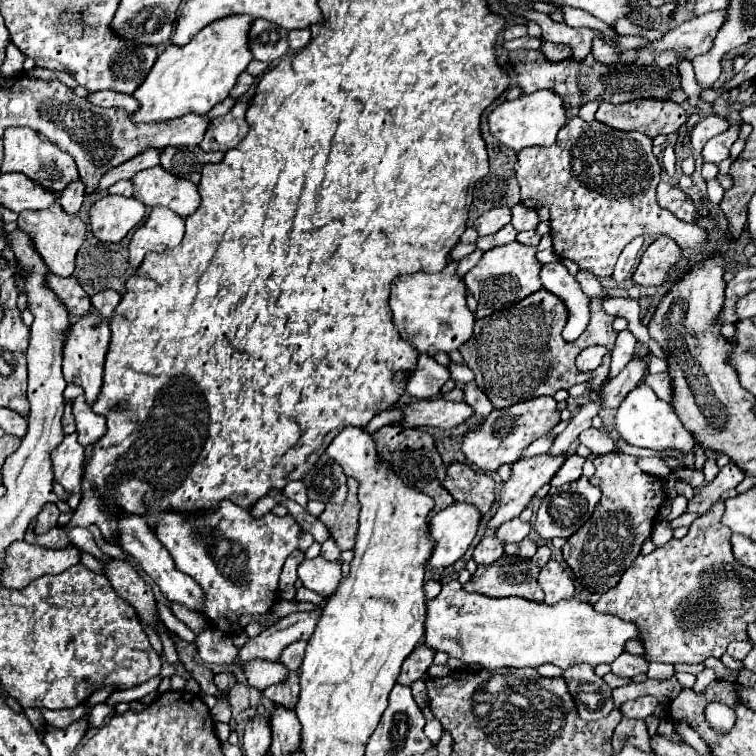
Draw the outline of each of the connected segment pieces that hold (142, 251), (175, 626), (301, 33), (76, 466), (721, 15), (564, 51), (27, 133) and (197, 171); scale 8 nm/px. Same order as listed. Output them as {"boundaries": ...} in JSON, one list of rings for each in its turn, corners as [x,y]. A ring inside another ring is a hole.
{"boundaries":[[[[153,208],[147,220],[135,230],[129,244],[129,260],[137,268],[145,254],[151,250],[167,250],[169,242],[181,242],[185,232],[185,220],[173,214],[169,208]]],[[[157,602],[157,608],[160,619],[170,631],[176,633],[181,639],[189,643],[195,642],[196,634],[183,622],[179,621],[166,605]]],[[[305,28],[305,30],[291,30],[289,32],[289,46],[293,50],[299,50],[299,48],[305,48],[307,42],[311,40],[311,32]]],[[[69,434],[63,438],[61,446],[53,452],[53,472],[55,480],[61,482],[61,486],[73,494],[81,492],[81,476],[83,476],[83,464],[85,464],[85,448],[77,442],[77,434]]],[[[717,10],[683,22],[675,30],[669,30],[661,40],[639,48],[639,64],[653,64],[653,56],[663,50],[675,50],[677,54],[685,54],[687,58],[707,54],[713,46],[719,28],[725,22],[725,16],[727,10]]],[[[547,40],[541,42],[541,48],[539,48],[539,50],[545,54],[545,58],[547,58],[549,62],[567,60],[567,58],[571,58],[571,54],[573,54],[569,45],[547,42]]],[[[7,128],[5,130],[5,160],[1,172],[21,172],[39,186],[47,188],[49,192],[63,192],[71,182],[79,180],[79,172],[75,166],[73,156],[63,152],[53,142],[45,140],[31,128]]],[[[169,146],[161,150],[161,166],[191,182],[201,180],[201,170],[209,162],[221,162],[223,152],[203,152],[199,146]]]]}

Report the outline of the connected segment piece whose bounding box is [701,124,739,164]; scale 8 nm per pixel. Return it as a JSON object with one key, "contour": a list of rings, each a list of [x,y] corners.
{"contour":[[[731,124],[727,134],[719,134],[713,140],[709,140],[701,152],[703,162],[713,162],[719,164],[723,158],[729,156],[729,148],[731,144],[739,138],[739,124]]]}

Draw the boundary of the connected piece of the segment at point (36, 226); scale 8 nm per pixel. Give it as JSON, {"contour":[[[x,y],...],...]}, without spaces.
{"contour":[[[55,202],[49,208],[43,208],[43,210],[25,210],[25,212],[21,212],[17,224],[25,234],[29,234],[37,254],[43,258],[49,272],[53,272],[55,276],[63,276],[63,278],[73,274],[75,254],[81,248],[81,244],[85,240],[85,230],[87,230],[83,220],[77,214],[73,214],[73,216],[65,214],[61,204]]]}

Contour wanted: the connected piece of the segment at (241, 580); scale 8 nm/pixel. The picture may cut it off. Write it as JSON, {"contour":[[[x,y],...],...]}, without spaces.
{"contour":[[[227,500],[221,502],[217,512],[205,512],[205,516],[175,516],[167,512],[157,524],[155,536],[169,550],[175,566],[201,586],[207,598],[201,614],[225,634],[241,632],[253,618],[261,626],[273,626],[275,618],[267,618],[267,614],[277,600],[281,568],[291,552],[305,552],[315,542],[289,514],[279,518],[269,512],[253,518]]]}

